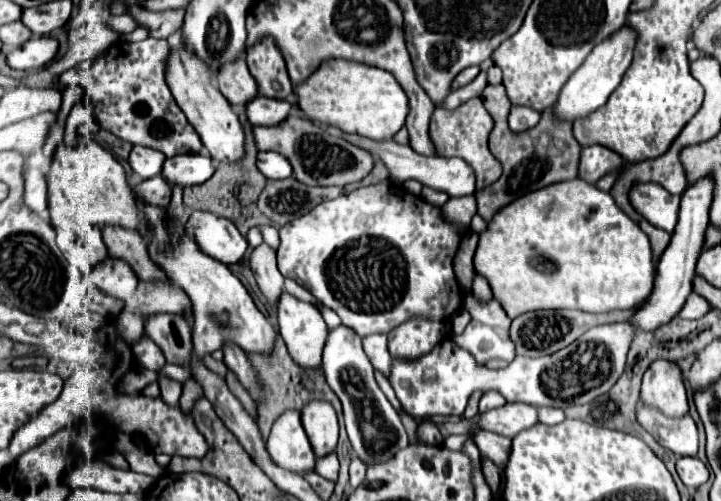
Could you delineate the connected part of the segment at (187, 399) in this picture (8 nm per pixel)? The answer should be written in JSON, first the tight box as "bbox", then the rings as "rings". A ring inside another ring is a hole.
{"bbox":[179,380,203,414],"rings":[[[187,380],[185,384],[183,384],[183,394],[181,394],[179,404],[183,413],[188,414],[191,412],[191,408],[193,408],[193,404],[199,400],[203,396],[203,390],[201,390],[201,386],[195,382],[195,380]]]}

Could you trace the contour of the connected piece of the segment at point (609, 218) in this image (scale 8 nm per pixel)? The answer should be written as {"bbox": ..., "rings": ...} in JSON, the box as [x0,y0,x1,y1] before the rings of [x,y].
{"bbox":[473,178,653,320],"rings":[[[581,178],[527,192],[501,208],[487,222],[487,230],[479,234],[473,266],[477,274],[487,278],[493,296],[497,296],[497,302],[511,320],[525,312],[553,308],[577,308],[585,312],[625,310],[639,304],[653,290],[649,238],[619,210],[609,192],[601,192]]]}

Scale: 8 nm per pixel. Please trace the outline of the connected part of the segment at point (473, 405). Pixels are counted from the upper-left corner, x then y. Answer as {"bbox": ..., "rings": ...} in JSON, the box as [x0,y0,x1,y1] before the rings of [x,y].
{"bbox":[464,391,483,419],"rings":[[[476,391],[471,395],[464,412],[465,418],[471,419],[479,413],[478,404],[482,395],[483,393],[481,391]]]}

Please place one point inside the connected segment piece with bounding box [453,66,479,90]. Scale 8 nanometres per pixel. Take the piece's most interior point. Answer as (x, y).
(468, 74)

